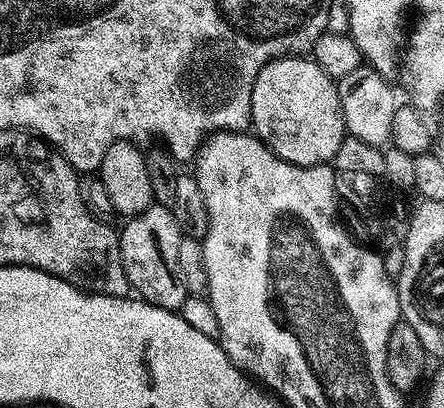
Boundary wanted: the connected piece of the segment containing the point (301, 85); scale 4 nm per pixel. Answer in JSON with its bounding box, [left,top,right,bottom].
[251,57,345,166]

